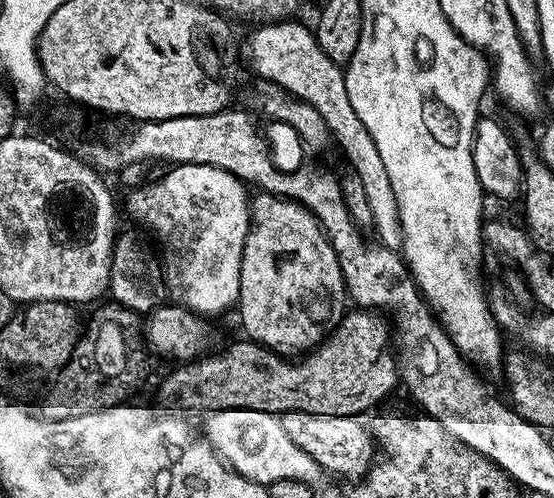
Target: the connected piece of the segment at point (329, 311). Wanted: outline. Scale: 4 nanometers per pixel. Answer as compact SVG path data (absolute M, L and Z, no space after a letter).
M258 191L255 194L253 194L250 203L251 227L246 236L244 253L242 255L242 262L240 263L240 291L238 292L236 310L238 309L239 315L242 316L242 325L246 328L245 336L249 340L257 341L260 345L265 345L266 348L274 350L275 353L281 353L283 355L305 355L310 350L316 348L317 345L321 345L331 326L341 321L344 316L344 308L342 309L342 297L344 301L342 268L338 262L336 251L330 246L330 240L322 232L321 225L318 224L318 220L316 220L310 210L305 209L297 201L279 197L277 193Z

